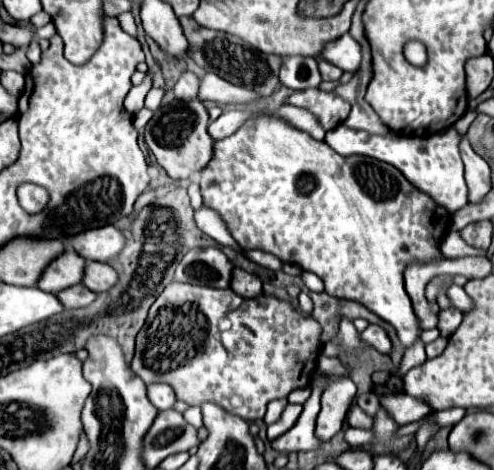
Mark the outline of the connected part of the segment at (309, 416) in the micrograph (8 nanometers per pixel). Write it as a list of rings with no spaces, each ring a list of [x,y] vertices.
[[[323,374],[319,382],[315,382],[311,386],[311,396],[309,400],[303,404],[303,412],[299,416],[299,420],[295,422],[295,426],[291,430],[287,430],[285,434],[281,434],[279,438],[275,438],[271,442],[271,448],[283,454],[289,452],[301,452],[301,450],[313,450],[317,448],[321,442],[315,438],[315,418],[319,414],[319,398],[323,394],[325,384],[329,384],[335,376],[327,376]]]

